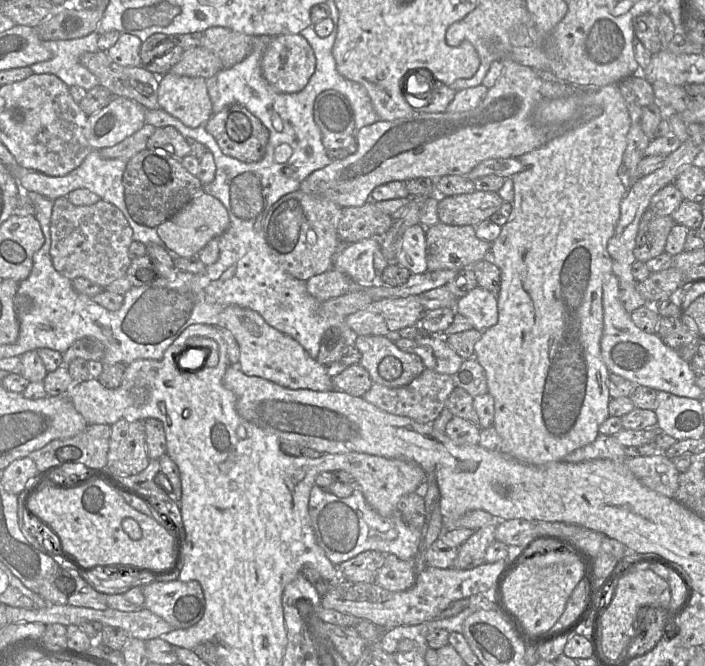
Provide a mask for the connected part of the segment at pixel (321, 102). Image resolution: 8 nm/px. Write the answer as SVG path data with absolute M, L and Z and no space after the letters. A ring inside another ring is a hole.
M332 89L320 93L315 99L313 112L327 150L346 149L356 138L354 111L343 94Z

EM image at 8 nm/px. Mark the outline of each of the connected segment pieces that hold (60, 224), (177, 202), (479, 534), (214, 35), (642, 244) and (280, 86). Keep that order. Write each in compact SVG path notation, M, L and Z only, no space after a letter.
M67 197L53 201L50 222L50 256L54 268L73 280L83 277L106 287L126 275L130 266L129 246L133 231L123 213L114 205L99 200L89 206L75 206Z
M145 148L130 158L123 174L123 185L130 216L136 223L150 228L156 228L172 218L193 198L204 192L198 177L189 173L182 166L181 160L161 148Z
M496 525L483 526L474 531L458 548L458 555L452 568L469 570L485 563L486 550L496 540L495 531Z
M211 27L203 32L200 46L219 57L223 69L241 62L253 47L253 36L225 27Z
M647 210L641 217L635 239L635 259L646 263L665 252L669 232L675 222L671 216L658 216Z
M301 34L272 37L261 60L265 80L276 91L287 94L303 90L315 68L314 51Z

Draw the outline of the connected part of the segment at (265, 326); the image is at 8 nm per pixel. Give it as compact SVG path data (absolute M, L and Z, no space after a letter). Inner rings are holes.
M237 305L227 306L219 315L219 326L231 331L238 342L239 367L247 376L262 377L291 389L333 390L327 366L311 358L295 339L273 328L256 311Z

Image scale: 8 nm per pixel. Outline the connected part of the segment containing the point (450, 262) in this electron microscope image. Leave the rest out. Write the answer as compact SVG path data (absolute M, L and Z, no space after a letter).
M437 223L426 229L427 270L455 270L471 268L488 258L491 243L479 239L475 227Z

